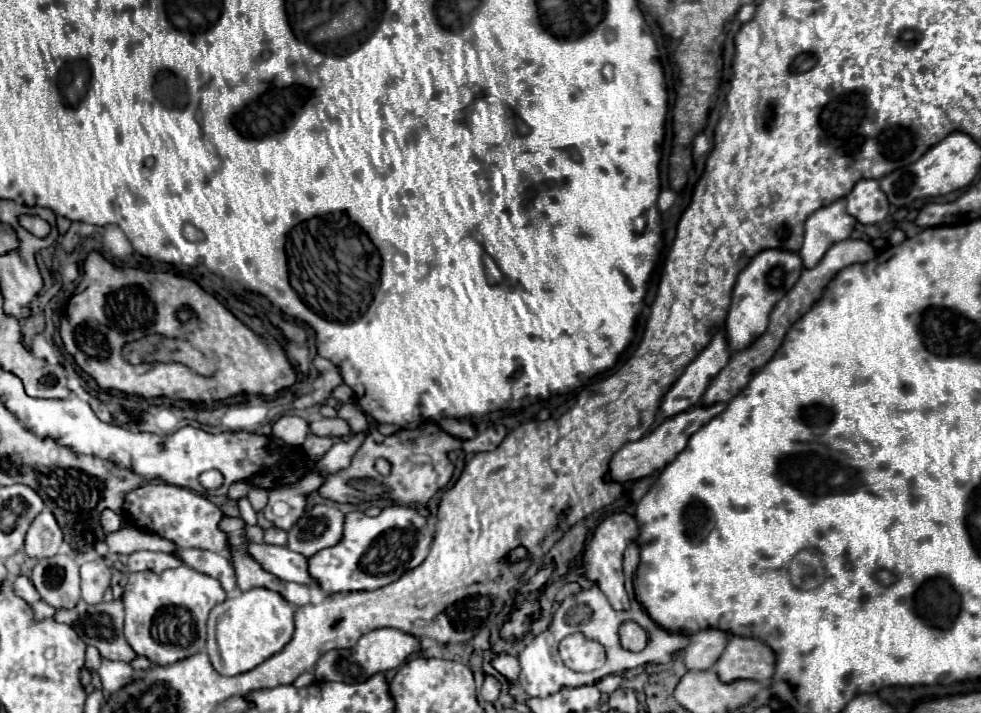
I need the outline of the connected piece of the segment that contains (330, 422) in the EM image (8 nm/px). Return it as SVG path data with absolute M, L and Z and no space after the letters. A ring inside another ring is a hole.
M324 418L326 436L350 436L350 426L342 418Z

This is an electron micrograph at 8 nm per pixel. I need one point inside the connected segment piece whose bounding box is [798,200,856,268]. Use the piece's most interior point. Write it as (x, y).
(831, 224)

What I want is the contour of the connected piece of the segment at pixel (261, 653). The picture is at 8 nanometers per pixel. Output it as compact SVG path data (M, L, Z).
M252 588L238 598L214 606L208 618L208 656L216 672L236 676L254 670L270 656L278 654L294 634L294 608L274 590Z

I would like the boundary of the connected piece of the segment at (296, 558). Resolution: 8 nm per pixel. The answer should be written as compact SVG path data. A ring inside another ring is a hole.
M250 544L248 552L254 560L262 564L264 570L272 572L280 580L300 582L310 588L320 588L318 580L314 580L308 572L306 556L298 552L290 552L286 546L270 546L270 544Z

